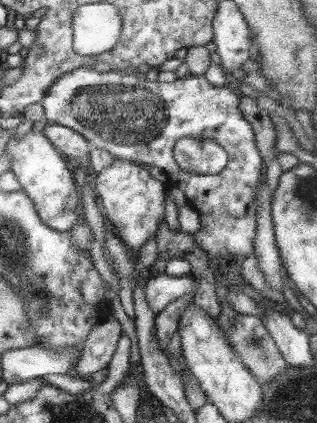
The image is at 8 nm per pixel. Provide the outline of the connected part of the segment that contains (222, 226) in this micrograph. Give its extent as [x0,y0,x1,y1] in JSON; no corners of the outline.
[40,66,262,262]

